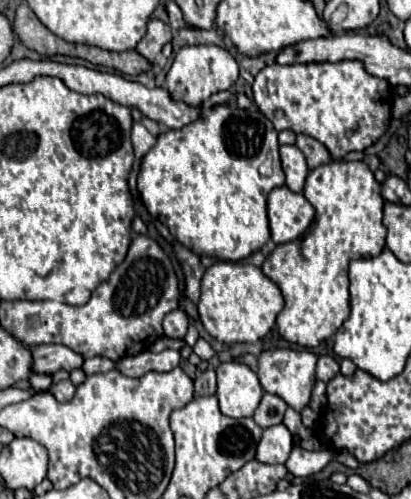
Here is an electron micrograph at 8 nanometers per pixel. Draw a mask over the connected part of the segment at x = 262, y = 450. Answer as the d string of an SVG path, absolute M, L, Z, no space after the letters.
M283 423L267 427L263 431L261 443L257 447L257 459L263 461L263 463L269 463L269 465L285 463L293 445L295 445L293 435Z

